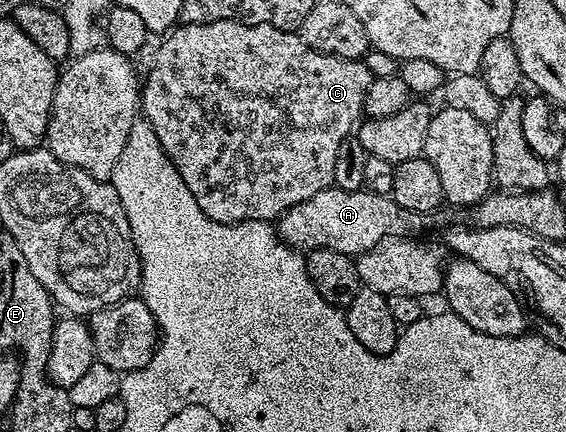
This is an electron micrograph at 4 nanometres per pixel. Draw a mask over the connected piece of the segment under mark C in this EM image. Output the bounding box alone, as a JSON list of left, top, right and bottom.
[140,20,375,224]

